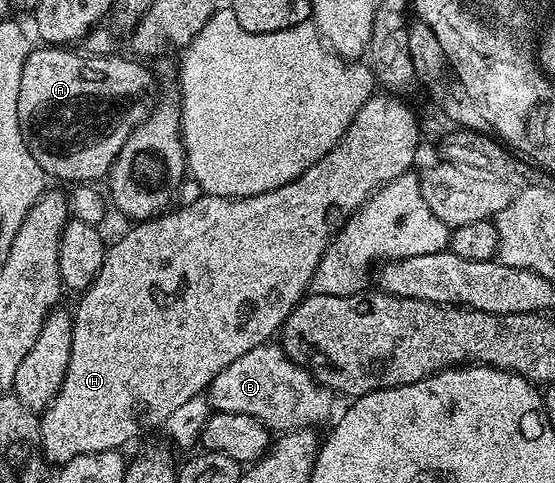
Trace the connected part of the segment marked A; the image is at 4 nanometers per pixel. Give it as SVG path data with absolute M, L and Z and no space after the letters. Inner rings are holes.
M40 44L29 49L26 56L26 64L22 64L22 84L18 84L18 124L22 128L22 136L38 164L44 169L45 175L61 178L67 184L79 184L81 182L95 183L103 179L108 173L108 169L114 164L118 152L122 152L122 144L138 128L138 124L143 122L146 115L151 111L154 105L152 94L152 74L140 62L131 62L128 58L116 58L117 56L101 56L91 52L79 54L76 48L65 48L60 44Z

